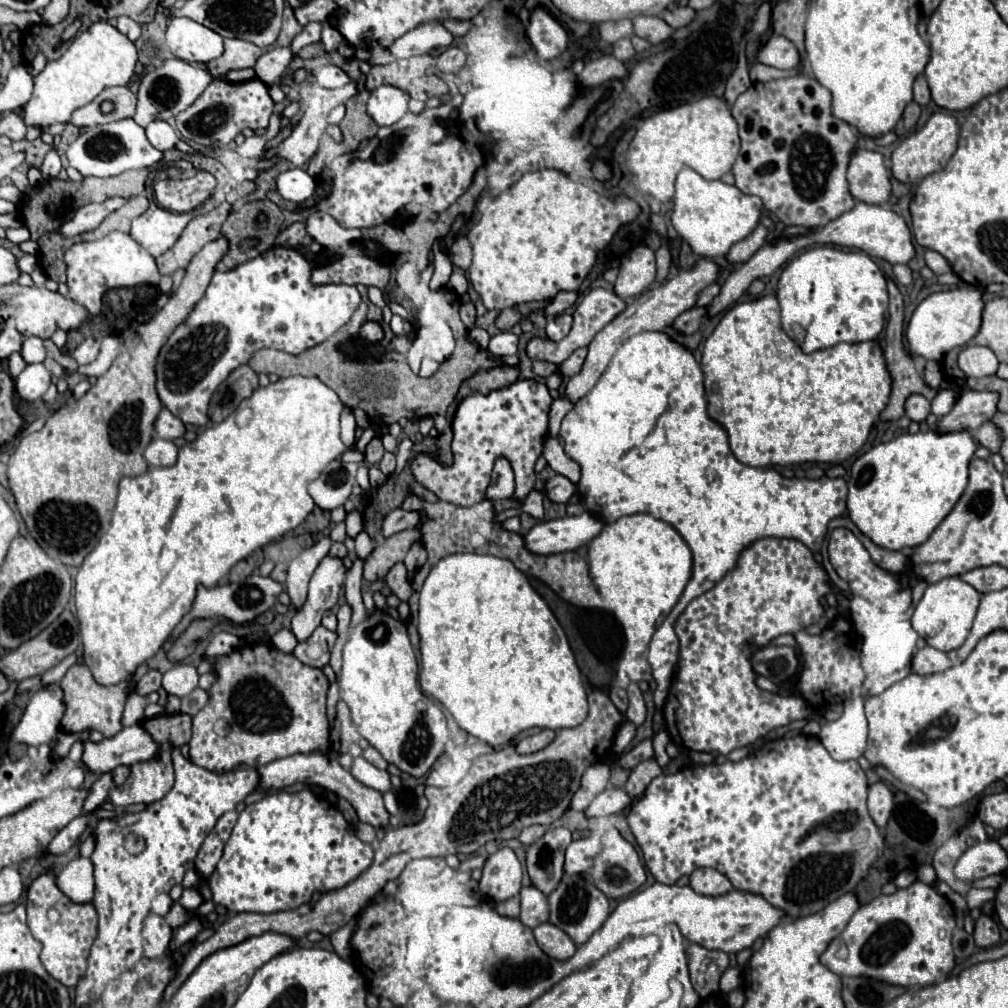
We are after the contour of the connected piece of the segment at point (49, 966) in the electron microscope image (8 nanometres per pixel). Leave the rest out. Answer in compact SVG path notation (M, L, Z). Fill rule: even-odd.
M40 876L32 882L28 890L28 928L36 940L42 942L42 964L46 972L56 978L66 988L74 988L82 974L86 972L86 958L96 936L96 910L92 904L74 904L70 902L54 882L54 876ZM56 908L60 912L58 922L48 920L48 910Z

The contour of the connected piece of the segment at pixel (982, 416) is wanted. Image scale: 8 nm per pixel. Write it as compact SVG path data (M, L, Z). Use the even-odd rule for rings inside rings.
M964 390L956 400L954 408L936 422L936 430L940 434L978 430L984 422L988 422L994 416L996 402L998 394L994 392Z

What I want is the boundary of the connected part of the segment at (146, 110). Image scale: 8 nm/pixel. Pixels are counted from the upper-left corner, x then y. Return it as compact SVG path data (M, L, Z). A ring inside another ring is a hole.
M178 58L166 60L162 64L162 68L156 68L154 72L148 72L142 78L142 84L138 90L138 108L134 114L134 122L144 128L154 120L168 120L172 116L180 114L190 104L194 104L194 100L206 90L206 86L212 80L214 80L214 76L204 68L196 68L196 66L192 66L184 60L178 60Z

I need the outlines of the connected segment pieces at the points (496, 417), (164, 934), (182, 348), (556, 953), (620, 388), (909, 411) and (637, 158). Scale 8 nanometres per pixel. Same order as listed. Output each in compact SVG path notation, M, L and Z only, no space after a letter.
M518 380L508 388L490 392L488 396L468 396L458 406L458 412L452 422L454 462L450 466L444 466L434 456L420 452L414 460L410 460L410 468L416 482L432 490L440 500L458 506L474 506L484 500L484 490L490 484L494 462L498 458L506 458L510 460L512 470L516 474L516 490L512 500L524 500L528 492L534 488L534 464L544 448L550 406L552 396L546 384L534 380Z
M148 916L144 922L144 956L150 960L162 958L170 946L170 938L172 938L172 928L166 924L166 920L162 916Z
M274 246L238 268L216 272L204 298L160 350L156 362L158 396L184 424L206 426L212 394L256 350L274 348L286 354L300 354L344 326L358 304L360 292L356 286L312 286L310 264L290 248Z
M544 922L544 924L536 926L532 932L534 932L538 946L542 948L542 952L548 958L564 962L564 960L570 960L574 956L576 944L570 940L570 936L566 936L566 932L562 932L554 924Z
M640 332L618 348L596 386L576 402L572 412L564 416L560 436L564 438L566 454L582 468L578 492L584 500L584 508L592 516L604 522L614 522L628 514L652 514L654 518L674 526L692 550L692 576L672 612L654 632L648 650L648 662L657 684L653 692L657 709L664 707L670 688L668 680L680 652L672 624L684 612L686 604L714 588L726 572L734 570L740 554L756 540L794 538L802 540L814 554L820 552L828 532L828 522L846 510L844 478L822 476L820 480L786 480L772 468L752 468L738 462L728 446L726 432L706 414L704 374L700 364L694 360L690 350L672 342L662 332Z
M914 394L914 396L910 396L910 398L906 400L906 416L908 416L910 420L922 424L922 422L926 422L928 414L930 414L930 402L928 402L924 396Z
M704 96L644 119L634 118L634 123L638 123L636 136L626 154L628 166L634 172L634 186L660 202L668 202L674 196L674 180L682 168L696 170L704 180L720 180L732 170L740 152L738 124L722 96Z

